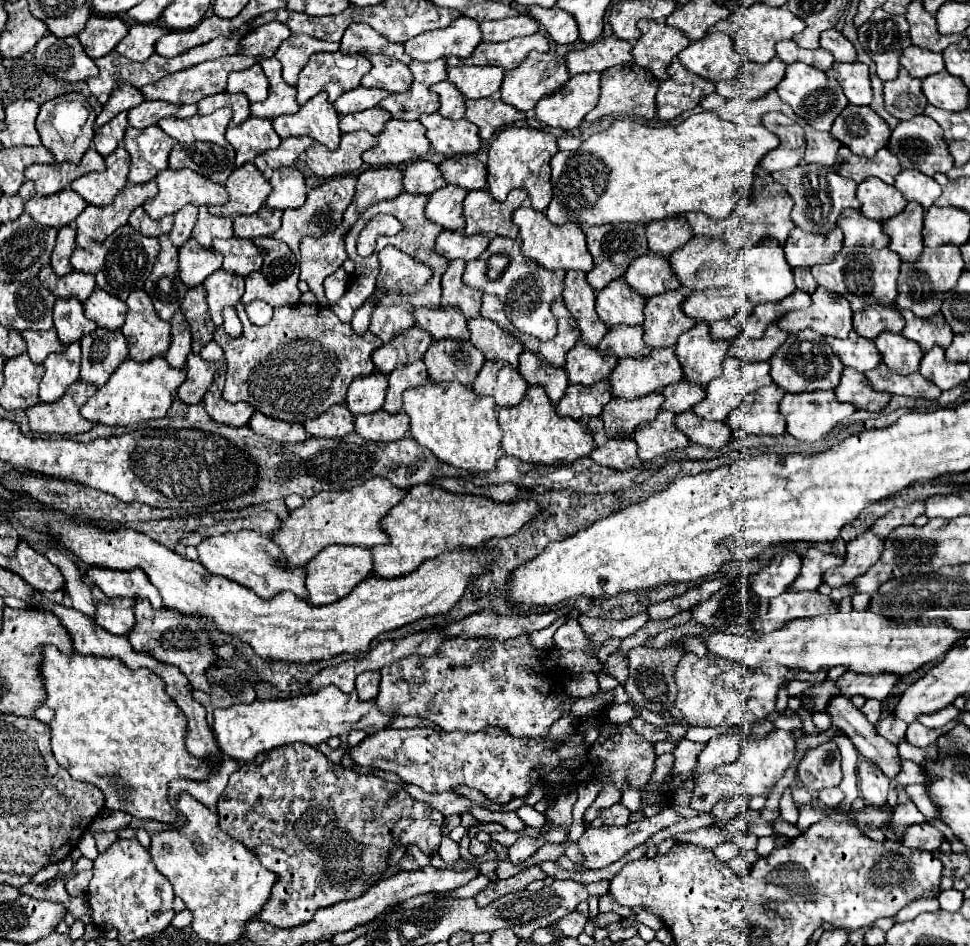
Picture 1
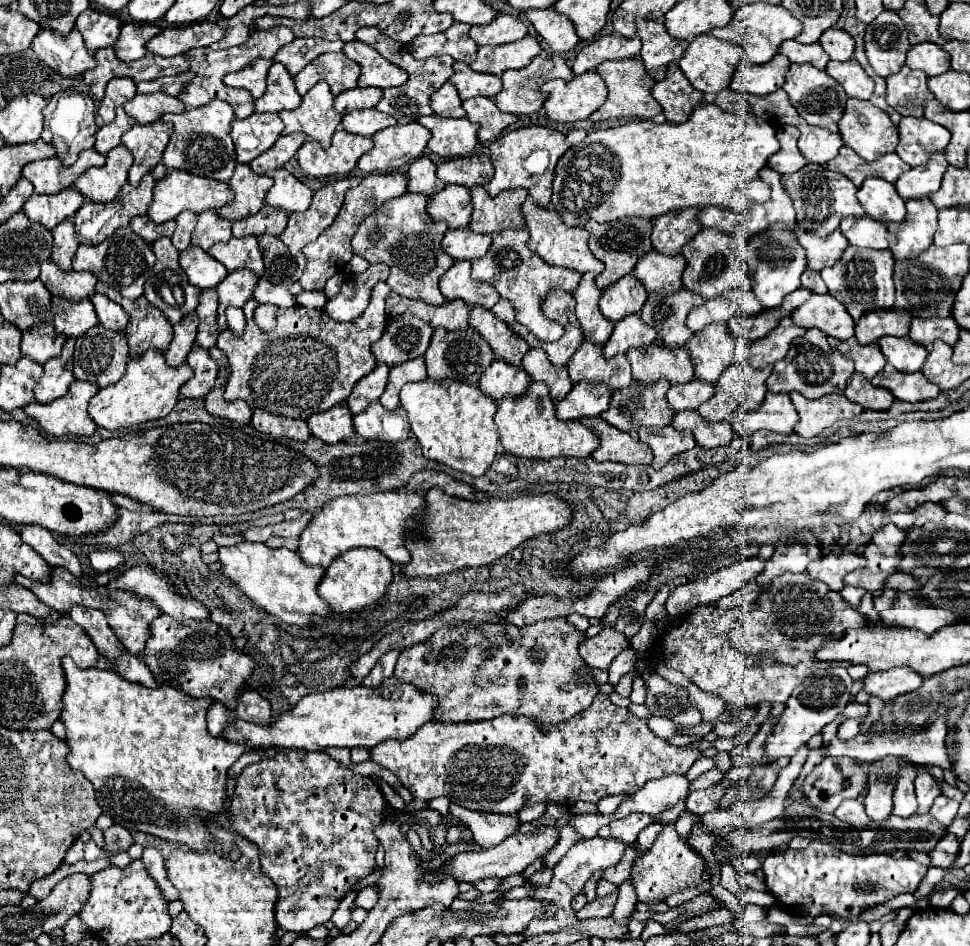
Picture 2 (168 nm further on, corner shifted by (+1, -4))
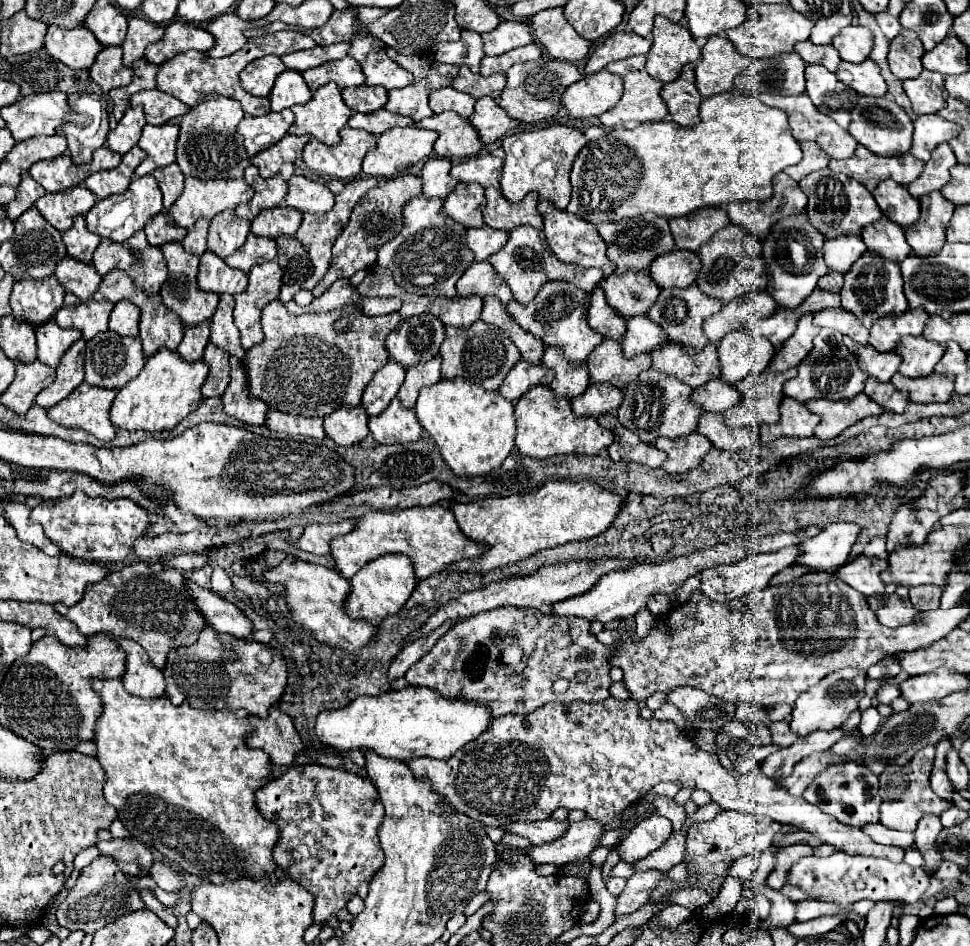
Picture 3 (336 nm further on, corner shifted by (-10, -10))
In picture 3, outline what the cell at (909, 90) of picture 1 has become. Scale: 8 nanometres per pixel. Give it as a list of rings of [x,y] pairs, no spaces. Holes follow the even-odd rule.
[[[923,69],[923,73],[915,79],[903,81],[903,89],[911,99],[913,111],[917,115],[937,113],[947,105],[947,89],[943,87],[943,75],[931,73]]]

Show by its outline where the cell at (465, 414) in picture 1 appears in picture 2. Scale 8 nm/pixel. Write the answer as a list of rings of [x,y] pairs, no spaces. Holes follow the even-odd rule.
[[[426,379],[404,385],[400,401],[426,459],[444,463],[472,477],[480,477],[488,471],[498,449],[498,433],[492,419],[496,401],[492,397],[486,397],[474,385]]]

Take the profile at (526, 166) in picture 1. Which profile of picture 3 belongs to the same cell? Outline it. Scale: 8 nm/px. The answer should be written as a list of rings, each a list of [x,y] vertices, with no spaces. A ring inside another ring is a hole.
[[[549,125],[539,131],[517,133],[503,137],[505,165],[501,177],[501,193],[507,201],[519,203],[529,191],[537,191],[543,199],[551,201],[555,207],[565,209],[571,197],[569,173],[577,153],[587,145],[587,139],[581,131],[565,125]]]

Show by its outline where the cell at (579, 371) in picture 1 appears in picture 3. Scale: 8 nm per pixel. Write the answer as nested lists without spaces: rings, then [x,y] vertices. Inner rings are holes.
[[[603,339],[603,343],[597,345],[589,355],[587,367],[591,381],[611,383],[617,389],[625,389],[633,379],[637,379],[641,371],[651,367],[651,357],[645,353],[627,359],[619,341]]]

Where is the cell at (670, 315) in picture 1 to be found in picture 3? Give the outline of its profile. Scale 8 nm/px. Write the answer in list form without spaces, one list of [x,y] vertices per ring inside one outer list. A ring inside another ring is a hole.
[[[697,283],[689,285],[687,289],[667,287],[667,289],[661,289],[657,303],[649,311],[649,319],[655,321],[659,327],[663,327],[663,331],[669,335],[669,339],[673,343],[703,349],[709,343],[709,339],[703,335],[703,321],[707,317],[719,313],[721,307],[723,307],[723,303],[719,303],[719,299],[713,299],[713,297],[705,295],[703,291],[699,291]]]

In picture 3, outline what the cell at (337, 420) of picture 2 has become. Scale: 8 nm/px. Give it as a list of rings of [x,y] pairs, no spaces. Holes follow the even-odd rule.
[[[361,405],[357,407],[339,407],[331,415],[327,415],[323,421],[327,437],[331,437],[337,445],[355,445],[363,441],[369,433],[367,427],[367,413],[363,411]],[[363,433],[363,439],[361,439]]]

